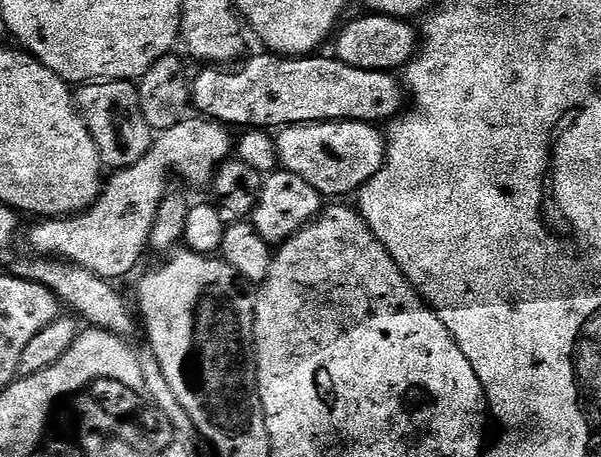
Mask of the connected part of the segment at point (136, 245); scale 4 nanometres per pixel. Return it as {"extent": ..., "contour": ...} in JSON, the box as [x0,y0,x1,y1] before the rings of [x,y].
{"extent":[26,118,232,282],"contour":[[[183,118],[170,129],[159,131],[154,137],[148,154],[140,158],[127,168],[119,168],[114,176],[105,181],[102,193],[91,208],[72,216],[61,218],[46,218],[27,234],[26,240],[30,243],[31,253],[42,258],[61,258],[67,264],[75,264],[92,274],[102,276],[111,282],[118,282],[121,276],[126,276],[142,260],[142,255],[148,252],[150,235],[152,234],[152,222],[156,218],[156,210],[162,199],[166,197],[171,187],[170,179],[174,172],[179,172],[190,184],[209,185],[214,179],[215,172],[231,159],[232,135],[231,129],[224,124],[217,124],[215,120],[205,118]]]}

